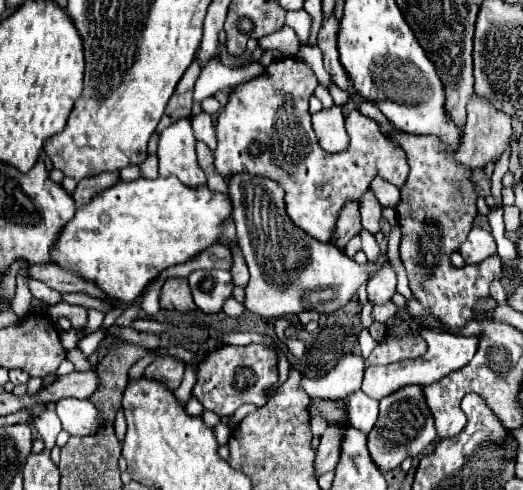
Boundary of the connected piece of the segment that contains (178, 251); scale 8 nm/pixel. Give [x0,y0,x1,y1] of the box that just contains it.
[50,175,232,303]

